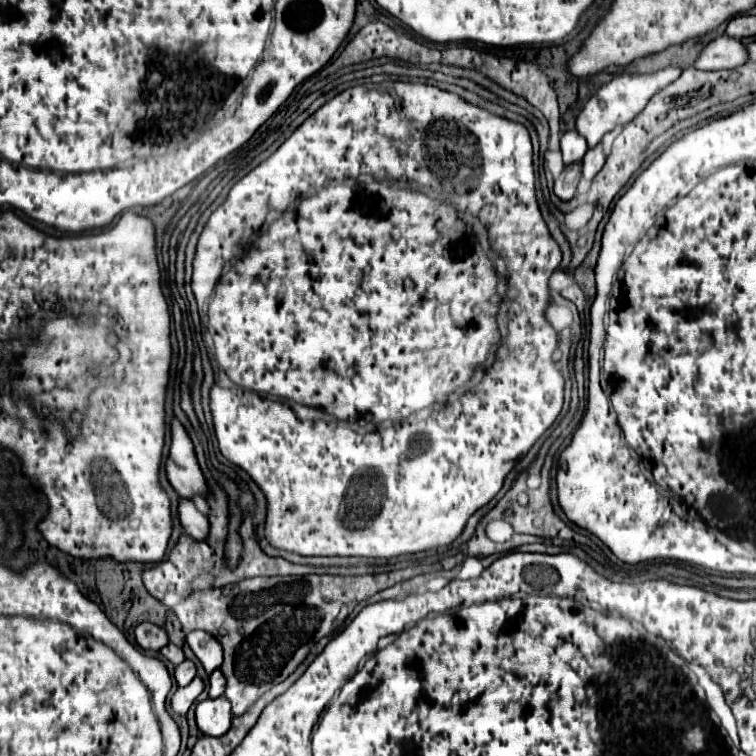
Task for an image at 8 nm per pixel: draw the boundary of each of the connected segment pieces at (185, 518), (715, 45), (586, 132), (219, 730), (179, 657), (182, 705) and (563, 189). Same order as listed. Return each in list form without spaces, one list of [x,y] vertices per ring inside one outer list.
[[[179,496],[179,504],[177,504],[177,516],[181,526],[185,528],[185,532],[197,540],[203,540],[209,532],[209,520],[205,514],[201,514],[195,504],[187,498]]]
[[[723,34],[711,40],[709,44],[705,44],[693,66],[697,70],[729,70],[745,64],[747,60],[749,58],[745,46],[739,40]]]
[[[667,66],[667,68],[661,68],[657,72],[651,72],[651,74],[621,74],[621,76],[615,76],[611,82],[603,84],[581,108],[579,116],[577,116],[577,130],[581,136],[585,136],[589,148],[597,146],[601,142],[601,138],[611,132],[615,126],[623,126],[627,124],[629,120],[633,120],[643,108],[645,104],[651,100],[651,96],[655,92],[659,92],[661,88],[665,88],[667,84],[671,84],[673,80],[677,80],[681,74],[681,68],[677,66]]]
[[[219,696],[219,698],[215,698],[215,700],[211,700],[211,698],[207,698],[207,700],[203,700],[203,702],[199,702],[197,704],[197,726],[199,726],[199,730],[203,732],[203,734],[207,734],[207,736],[221,736],[221,734],[225,734],[227,730],[229,730],[229,726],[231,726],[231,704],[229,704],[229,700],[225,698],[225,696]]]
[[[173,644],[163,646],[163,648],[161,648],[161,654],[163,654],[163,656],[165,656],[173,666],[179,666],[179,664],[185,660],[181,648],[177,648],[177,646],[173,646]]]
[[[195,678],[195,680],[193,680],[189,686],[185,686],[185,688],[177,688],[177,692],[175,692],[173,698],[171,698],[171,708],[173,708],[173,712],[185,716],[187,710],[189,710],[189,706],[197,700],[197,696],[199,696],[201,692],[203,692],[203,682],[201,682],[201,678]]]
[[[573,164],[573,166],[565,166],[565,170],[555,178],[555,194],[561,200],[571,200],[575,196],[577,190],[577,182],[581,178],[581,164]]]

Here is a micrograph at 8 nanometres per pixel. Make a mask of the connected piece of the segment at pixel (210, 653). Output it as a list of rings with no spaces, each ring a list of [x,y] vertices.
[[[193,630],[187,634],[187,644],[193,650],[193,654],[199,658],[199,662],[203,664],[207,674],[211,674],[213,670],[221,666],[223,650],[221,650],[221,644],[211,634],[203,630]]]

